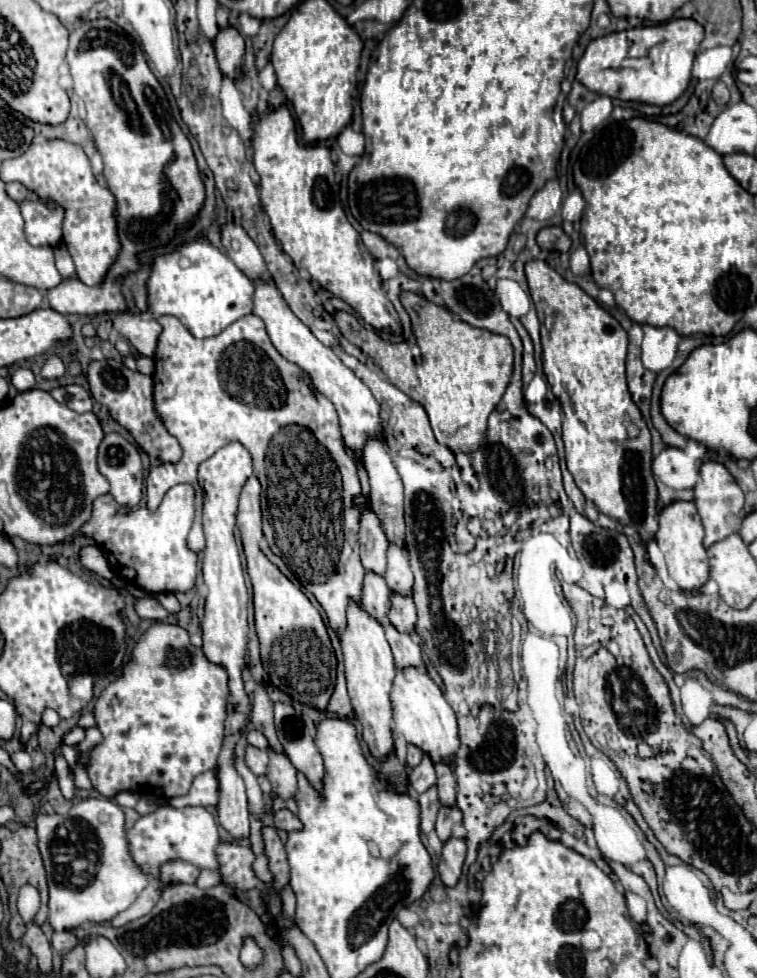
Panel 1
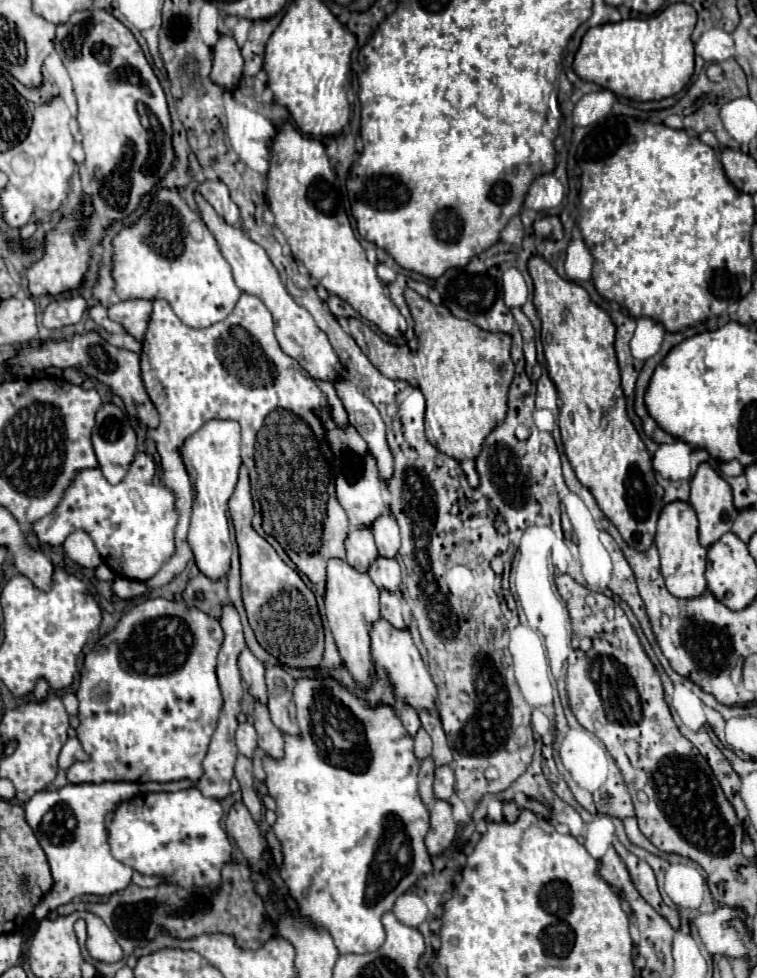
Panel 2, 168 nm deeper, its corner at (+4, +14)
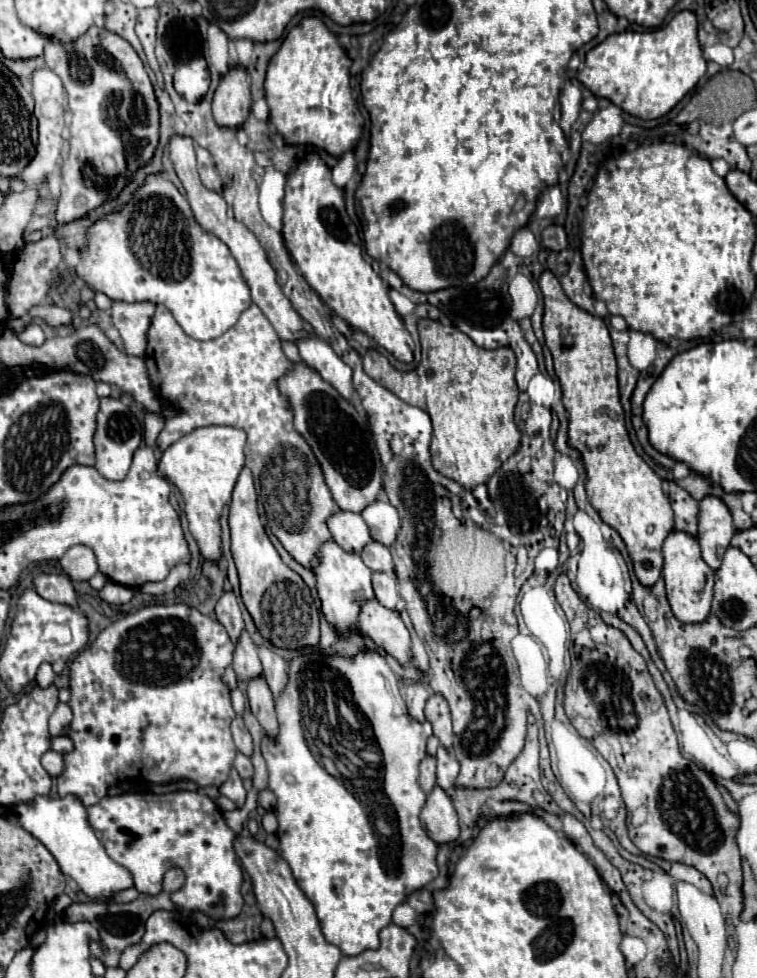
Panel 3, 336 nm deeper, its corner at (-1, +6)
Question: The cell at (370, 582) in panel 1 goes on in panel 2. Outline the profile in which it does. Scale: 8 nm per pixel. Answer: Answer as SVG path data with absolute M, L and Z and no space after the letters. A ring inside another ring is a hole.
M350 528L344 540L344 548L346 560L352 562L352 566L360 566L360 570L368 570L368 562L372 562L372 558L378 558L370 528Z

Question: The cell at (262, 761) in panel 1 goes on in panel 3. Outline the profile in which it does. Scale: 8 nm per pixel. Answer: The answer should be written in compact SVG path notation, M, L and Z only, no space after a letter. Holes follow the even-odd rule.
M237 716L237 718L233 720L233 724L231 724L231 732L233 732L233 740L235 740L237 750L239 750L241 754L245 754L245 756L251 756L251 754L253 754L251 734L249 734L249 730L245 728L241 716Z

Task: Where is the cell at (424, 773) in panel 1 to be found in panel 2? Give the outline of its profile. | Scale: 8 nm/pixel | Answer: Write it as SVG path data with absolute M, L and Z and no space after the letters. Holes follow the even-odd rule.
M424 728L418 730L418 734L414 736L414 752L416 756L422 760L422 758L428 758L430 752L432 752L432 740L428 736L428 732Z

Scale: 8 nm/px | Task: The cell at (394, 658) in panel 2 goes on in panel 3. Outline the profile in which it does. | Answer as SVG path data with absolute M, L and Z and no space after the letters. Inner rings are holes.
M377 600L365 602L359 614L359 634L369 636L377 648L391 654L401 666L411 664L411 636L399 612L381 606Z

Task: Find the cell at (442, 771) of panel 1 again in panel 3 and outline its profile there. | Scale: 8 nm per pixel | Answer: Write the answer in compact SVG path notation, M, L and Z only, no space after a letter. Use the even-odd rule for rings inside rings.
M433 694L433 696L427 700L425 718L431 722L433 734L439 738L441 746L445 746L445 750L451 752L451 748L453 748L453 730L451 730L449 706L447 706L447 702L445 702L441 696Z

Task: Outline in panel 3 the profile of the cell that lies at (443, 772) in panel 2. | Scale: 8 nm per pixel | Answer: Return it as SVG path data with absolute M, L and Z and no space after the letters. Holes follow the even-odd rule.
M439 746L437 750L437 786L449 792L455 786L457 774L459 774L457 760L443 746Z

